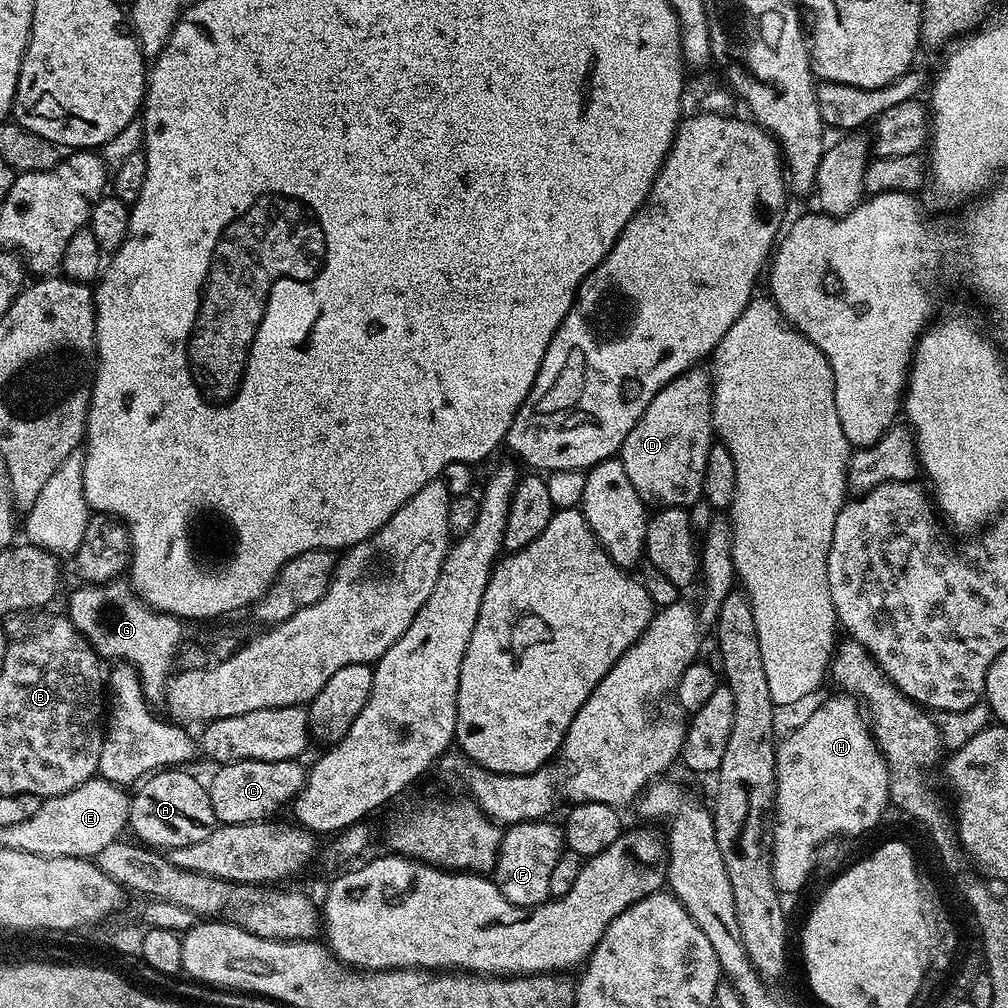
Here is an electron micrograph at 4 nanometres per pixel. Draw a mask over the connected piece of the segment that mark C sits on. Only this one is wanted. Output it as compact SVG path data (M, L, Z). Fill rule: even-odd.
M299 759L295 760L283 760L282 762L262 762L261 760L235 760L229 764L219 765L215 769L216 773L212 776L212 781L209 779L207 781L206 787L208 793L210 794L210 806L214 806L214 814L216 815L217 821L220 824L254 824L257 822L267 821L269 818L275 817L272 816L280 807L291 805L292 801L296 799L296 795L301 792L304 788L304 782L306 779L306 768L305 765L300 765L301 761Z

